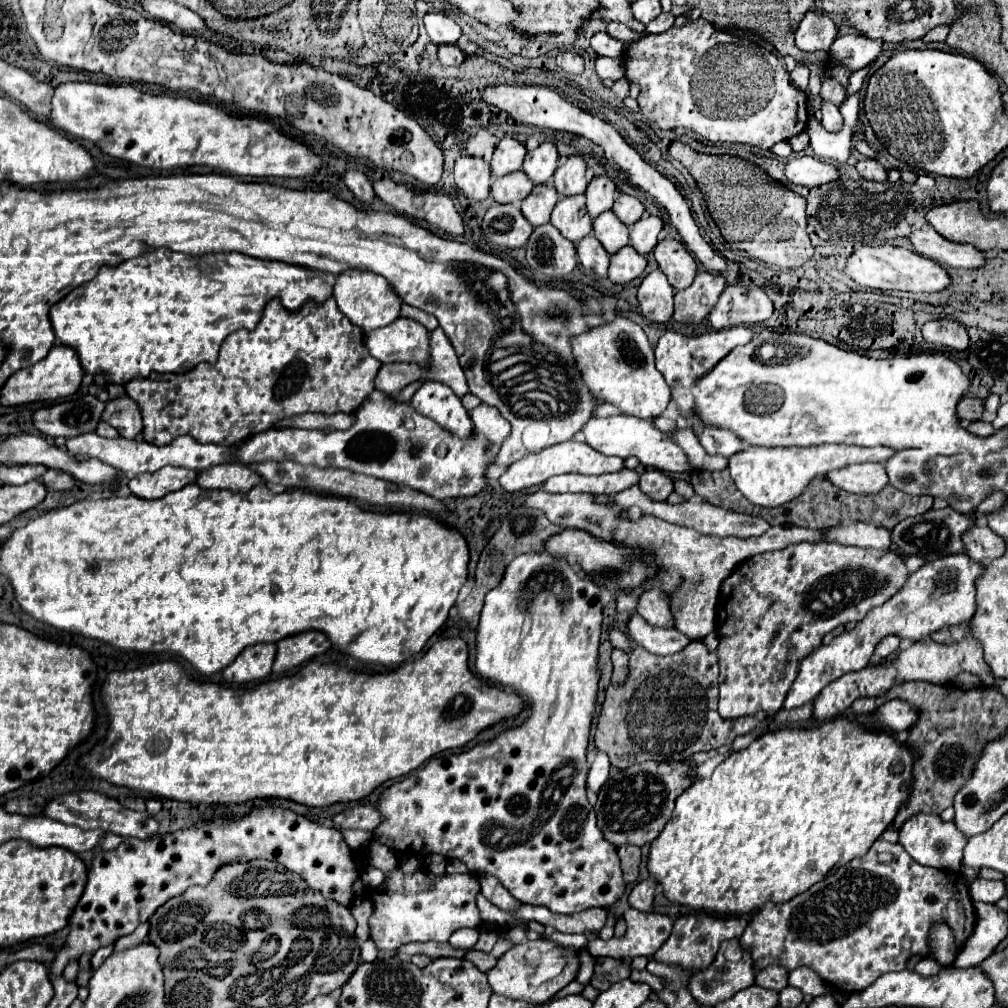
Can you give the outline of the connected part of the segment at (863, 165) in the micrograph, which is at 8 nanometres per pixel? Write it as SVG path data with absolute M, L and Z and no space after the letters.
M870 158L858 160L858 162L856 162L856 170L858 170L858 174L860 174L862 178L866 178L866 180L874 180L874 182L886 182L886 180L888 180L886 168L884 168L880 162L870 160Z

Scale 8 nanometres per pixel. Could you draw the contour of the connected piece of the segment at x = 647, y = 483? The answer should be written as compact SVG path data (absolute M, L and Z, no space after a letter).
M650 470L650 472L644 472L642 478L640 478L640 490L650 496L652 500L666 500L666 496L674 490L674 484L672 480L660 472L660 470Z

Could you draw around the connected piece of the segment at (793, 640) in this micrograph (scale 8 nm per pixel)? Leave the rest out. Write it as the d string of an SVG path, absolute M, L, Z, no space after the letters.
M800 542L800 544L790 544L782 550L774 550L774 552L764 552L764 554L756 554L752 558L748 558L742 566L738 566L722 584L722 592L720 592L720 626L718 626L718 636L720 636L720 646L718 646L718 658L720 658L720 702L718 702L718 710L720 716L726 720L734 720L734 718L742 718L742 716L750 716L756 714L760 710L764 712L778 712L784 704L784 698L788 694L788 688L792 684L792 680L798 674L798 666L800 660L804 656L808 656L812 650L816 650L822 644L824 634L832 632L836 626L846 624L846 622L860 622L872 608L882 606L886 600L890 600L908 580L910 572L904 564L904 558L894 552L894 550L872 550L872 548L858 548L858 546L844 546L838 542L820 542L820 544L808 544L808 542Z

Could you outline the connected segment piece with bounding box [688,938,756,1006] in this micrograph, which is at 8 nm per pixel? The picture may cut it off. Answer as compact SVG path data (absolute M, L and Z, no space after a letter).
M733 938L721 943L714 962L707 969L692 974L688 988L690 988L692 996L696 998L696 1002L714 1006L722 1000L732 998L736 992L752 986L754 978L756 978L756 974L754 974L754 964L752 964L750 950L742 948L739 939Z

